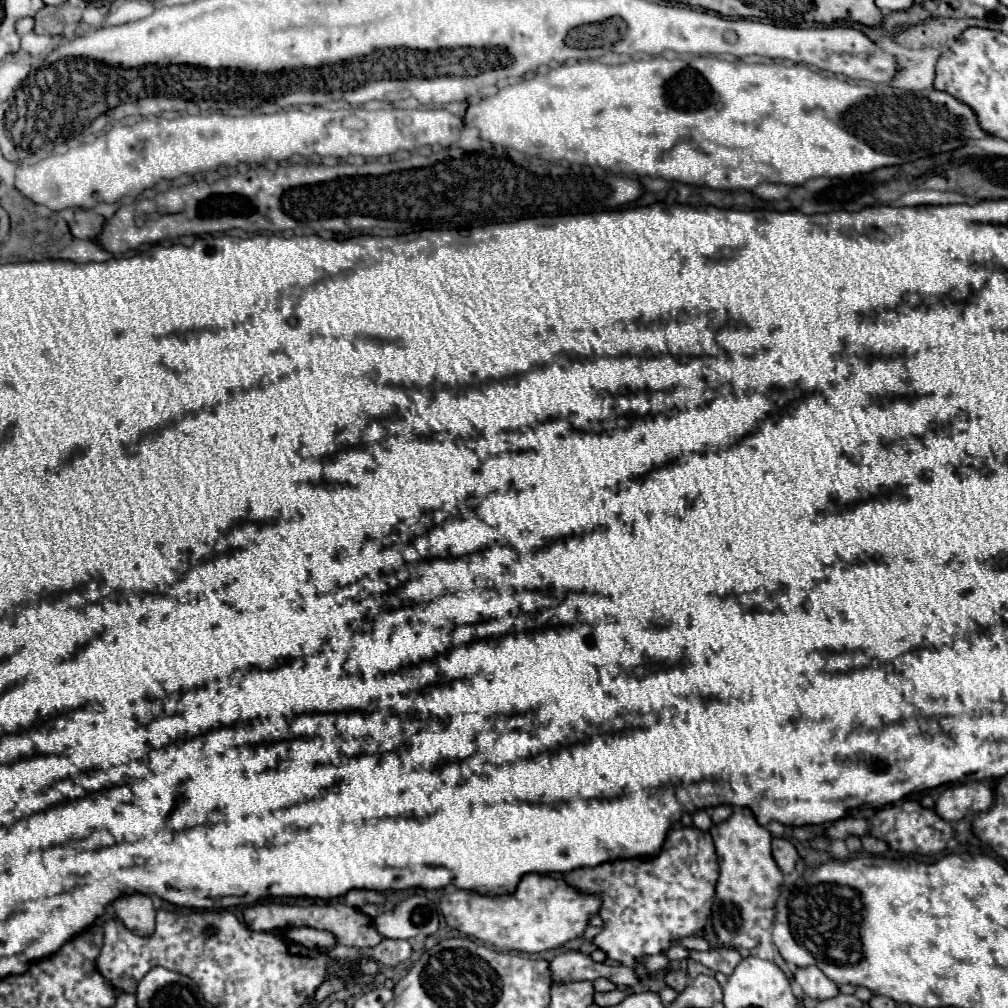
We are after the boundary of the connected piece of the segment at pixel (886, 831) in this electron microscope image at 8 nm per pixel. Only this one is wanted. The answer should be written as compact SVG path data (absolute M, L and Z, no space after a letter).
M902 801L898 805L892 805L888 809L882 809L882 811L874 813L868 819L864 819L864 817L860 817L860 819L846 817L846 819L840 819L840 821L836 821L836 823L832 823L828 827L828 835L832 839L846 839L850 835L862 837L866 833L884 839L896 851L922 853L922 855L936 855L936 853L940 853L946 847L946 843L954 837L954 829L952 829L952 825L948 821L940 819L934 811L924 809L916 801Z

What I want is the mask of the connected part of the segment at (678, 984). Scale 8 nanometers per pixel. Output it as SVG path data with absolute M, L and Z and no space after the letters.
M670 971L670 973L666 975L666 983L668 983L670 987L682 991L682 989L686 987L686 983L688 983L688 975L686 975L686 971Z

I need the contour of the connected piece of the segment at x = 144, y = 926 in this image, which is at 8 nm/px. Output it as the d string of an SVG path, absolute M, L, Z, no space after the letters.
M130 893L130 895L122 895L118 897L114 903L114 913L116 917L136 935L140 937L148 937L152 935L154 927L156 927L156 909L152 905L152 899L148 895L142 893Z

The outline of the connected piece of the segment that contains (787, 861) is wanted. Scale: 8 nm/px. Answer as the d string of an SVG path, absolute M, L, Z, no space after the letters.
M772 839L772 855L784 873L792 873L798 861L796 847L786 839Z

